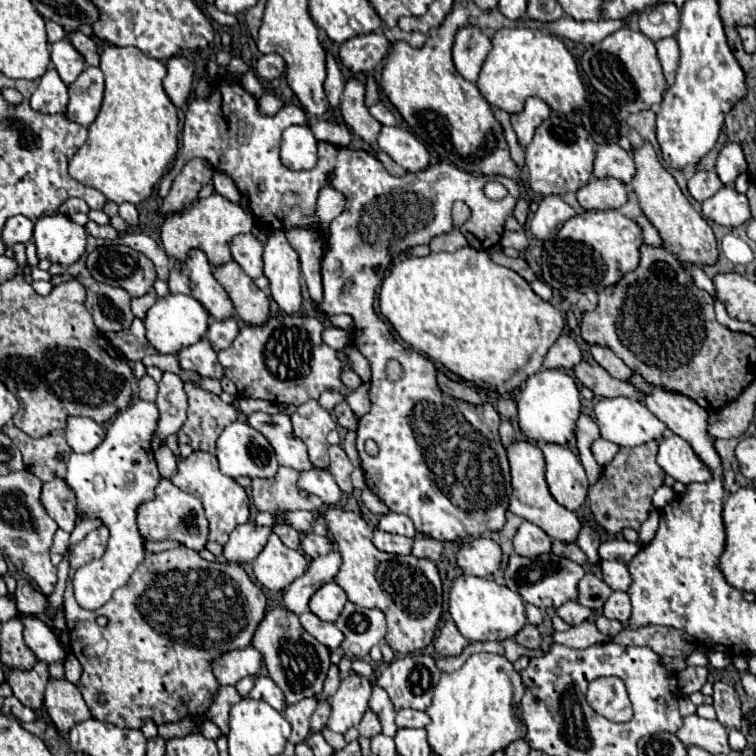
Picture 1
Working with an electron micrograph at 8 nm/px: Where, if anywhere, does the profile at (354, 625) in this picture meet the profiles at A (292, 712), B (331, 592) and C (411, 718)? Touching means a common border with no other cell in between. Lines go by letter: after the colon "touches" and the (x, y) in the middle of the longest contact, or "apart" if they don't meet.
A: apart
B: touches (341, 611)
C: apart

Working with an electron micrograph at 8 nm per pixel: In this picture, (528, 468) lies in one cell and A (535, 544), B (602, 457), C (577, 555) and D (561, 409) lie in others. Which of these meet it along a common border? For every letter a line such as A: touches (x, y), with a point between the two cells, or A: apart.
A: touches (539, 527)
B: apart
C: touches (564, 541)
D: touches (533, 440)

